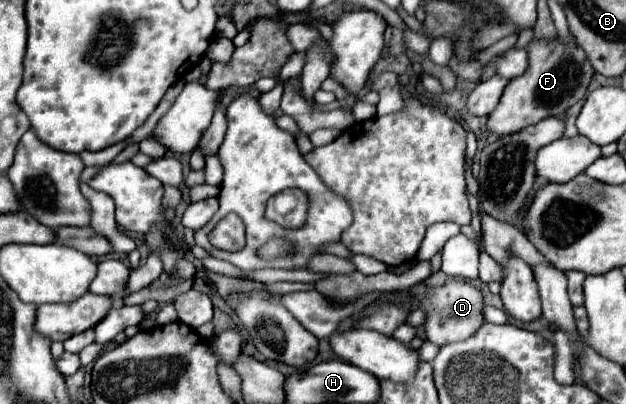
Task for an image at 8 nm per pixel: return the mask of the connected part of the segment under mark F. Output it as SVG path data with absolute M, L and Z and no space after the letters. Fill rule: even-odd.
M533 39L527 45L529 69L511 79L503 89L499 105L489 115L487 127L497 135L511 135L529 125L537 125L547 117L559 117L587 93L587 87L595 75L585 51L563 45L559 39Z

